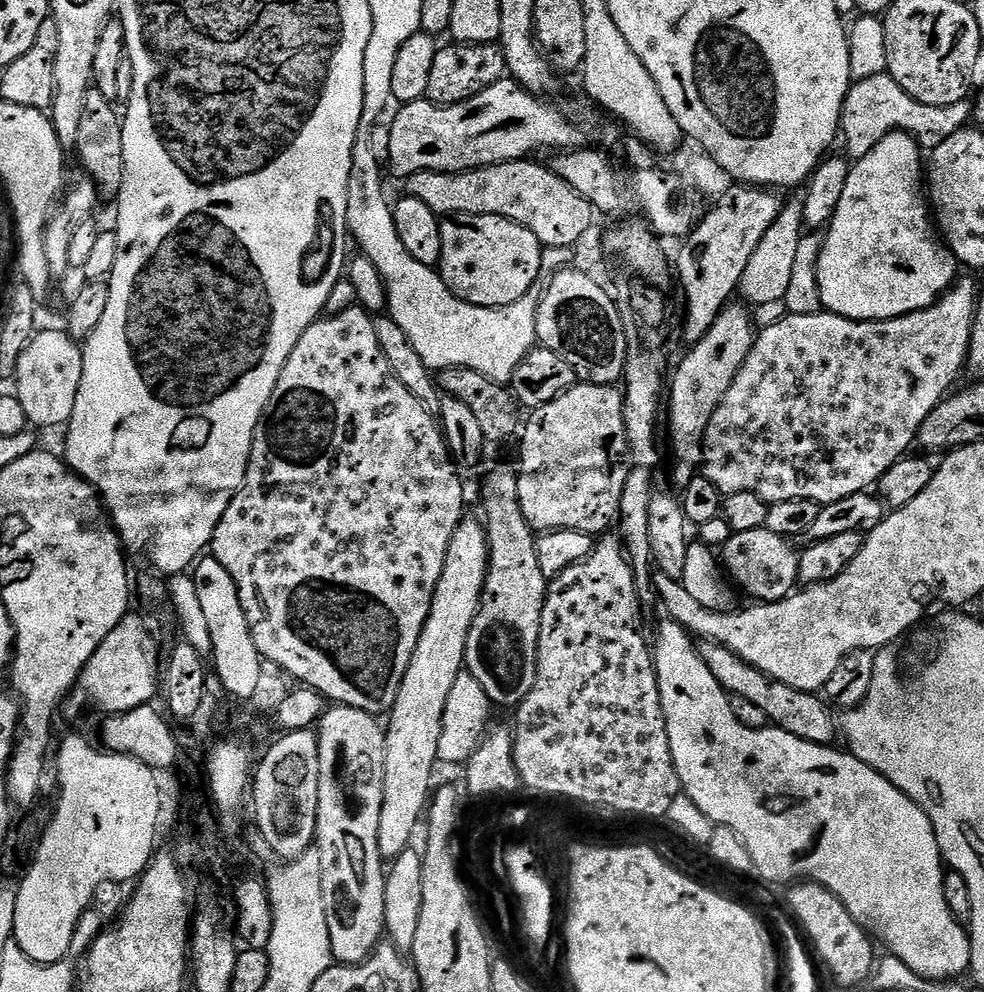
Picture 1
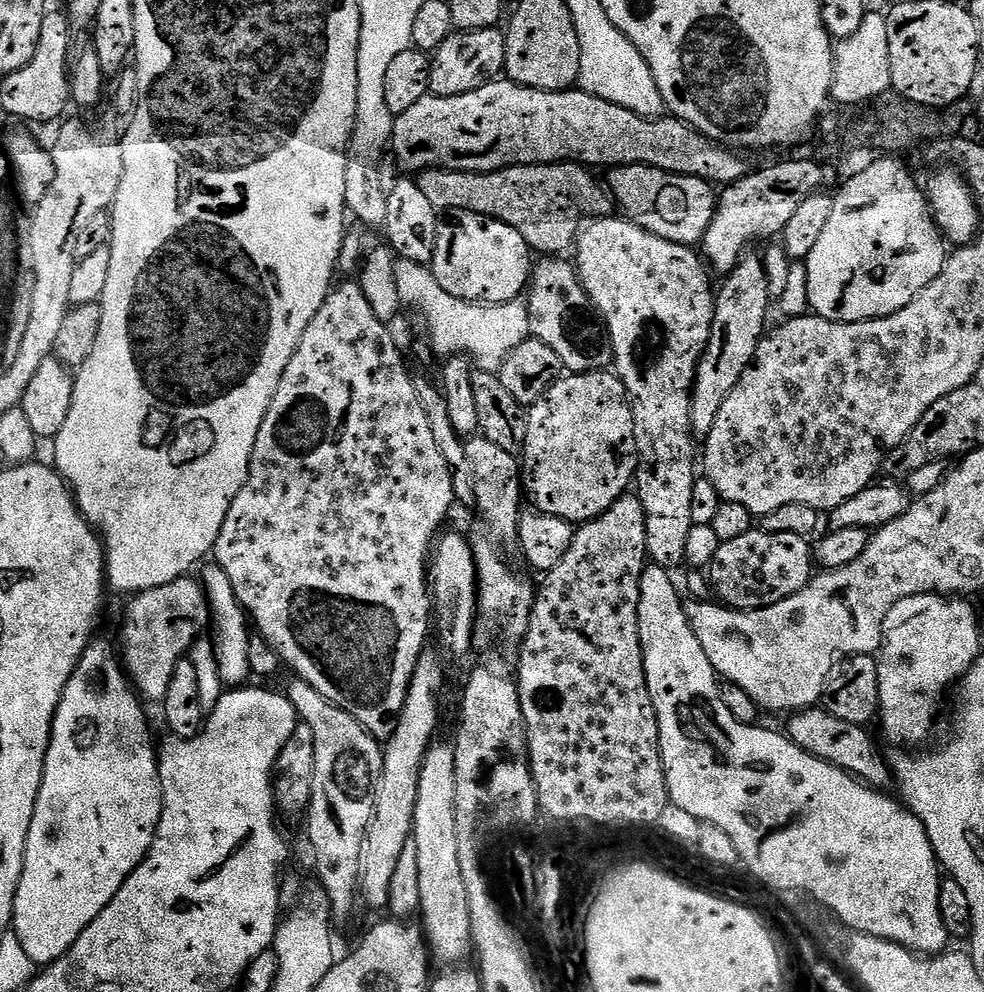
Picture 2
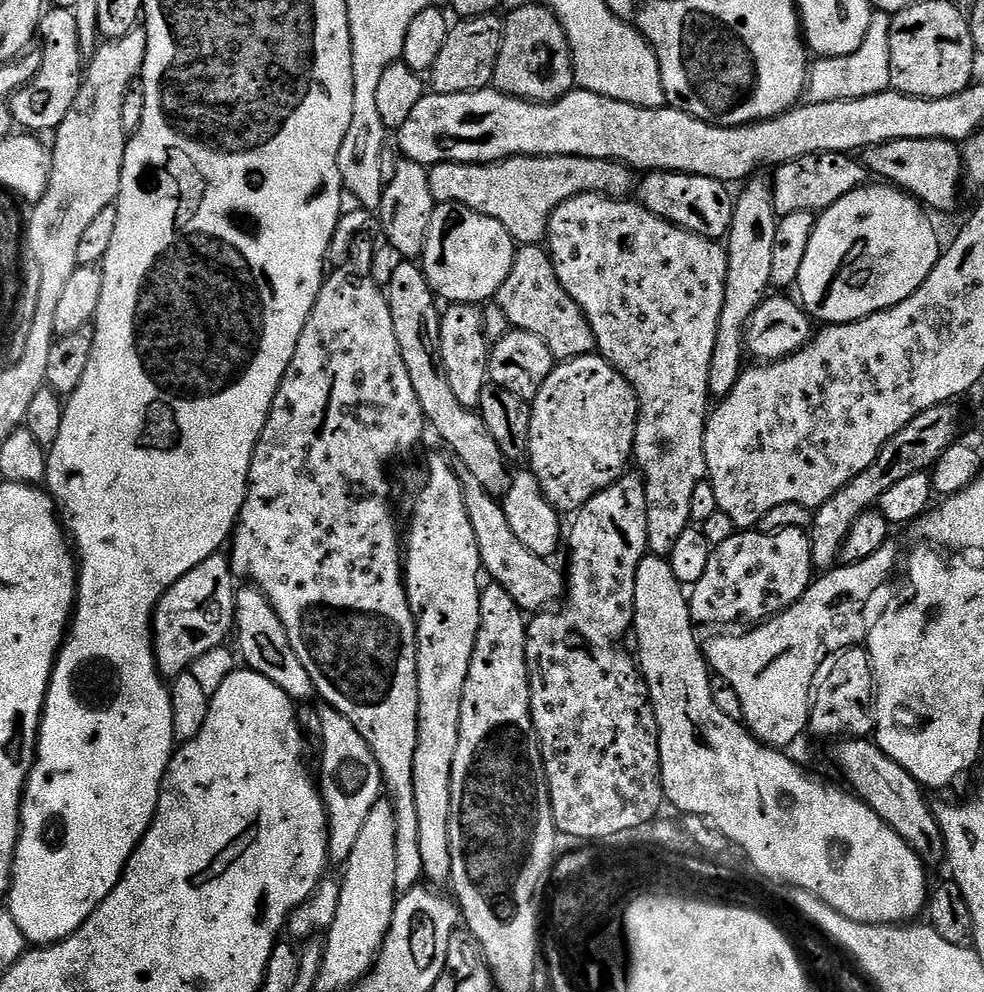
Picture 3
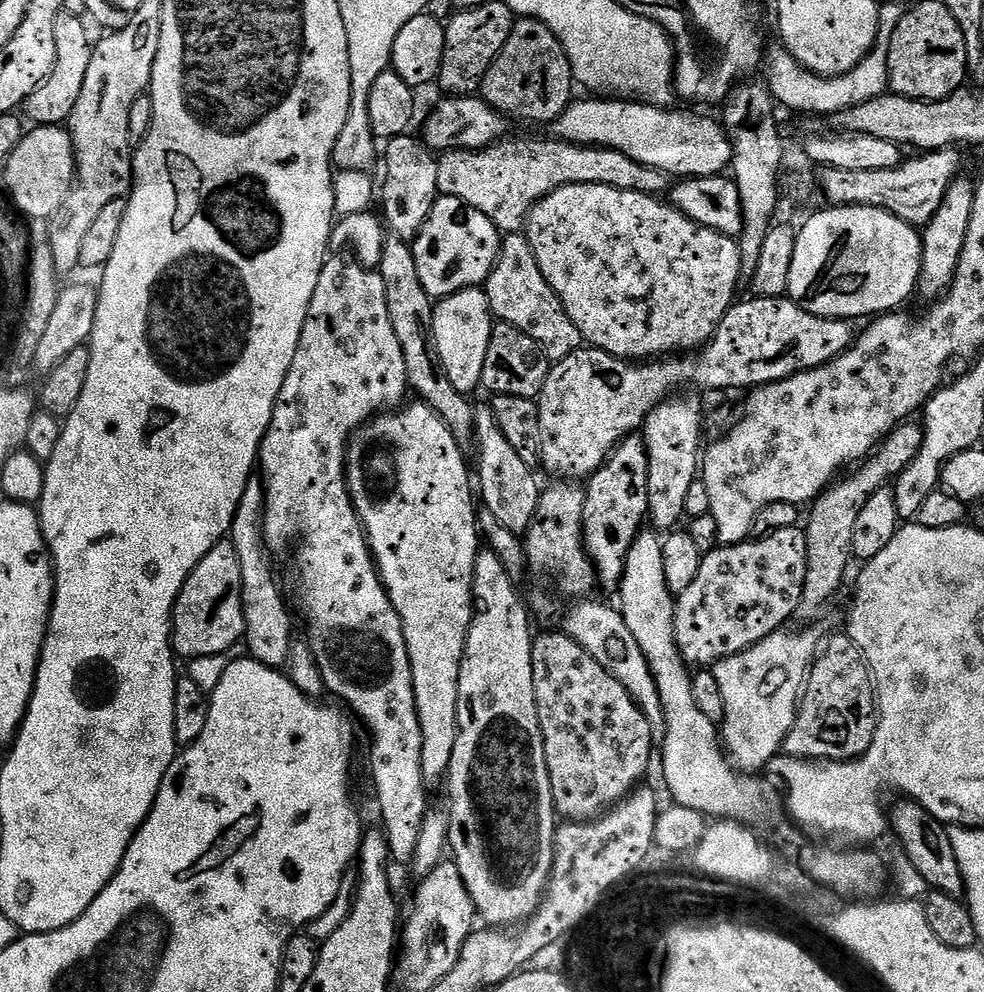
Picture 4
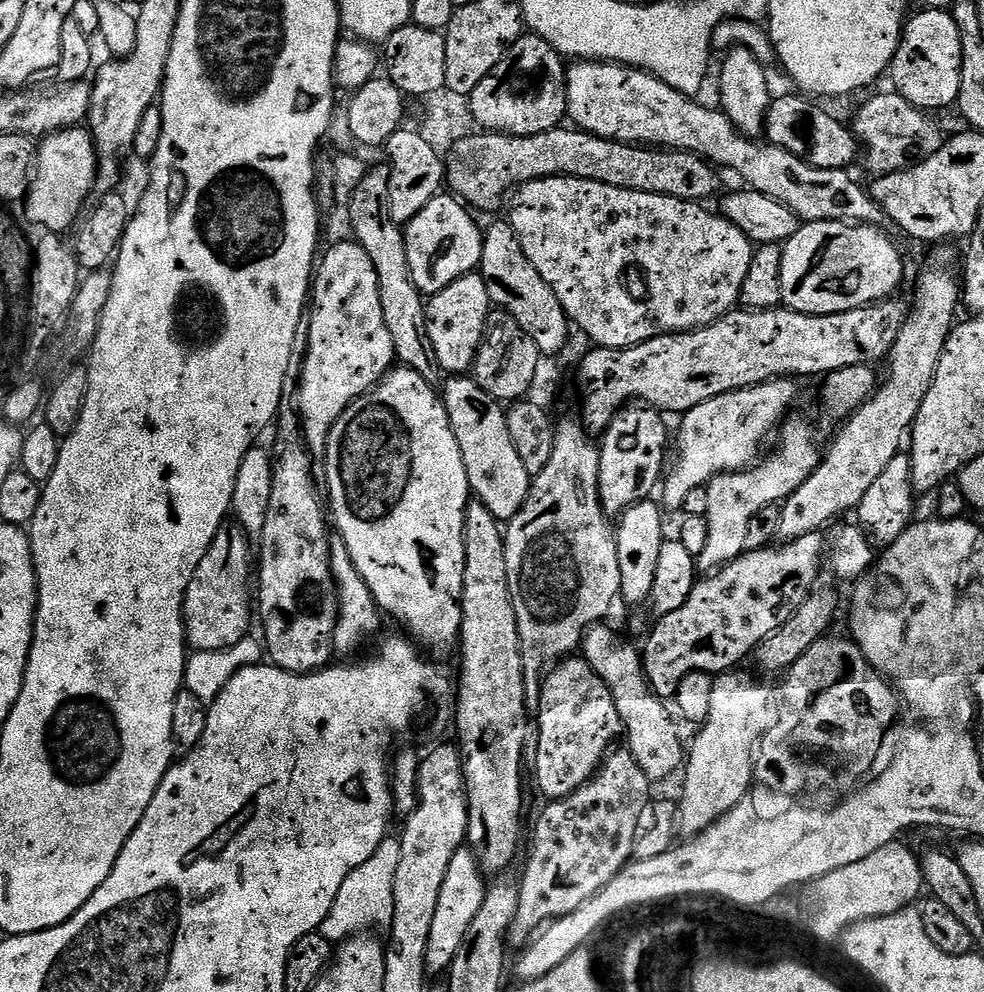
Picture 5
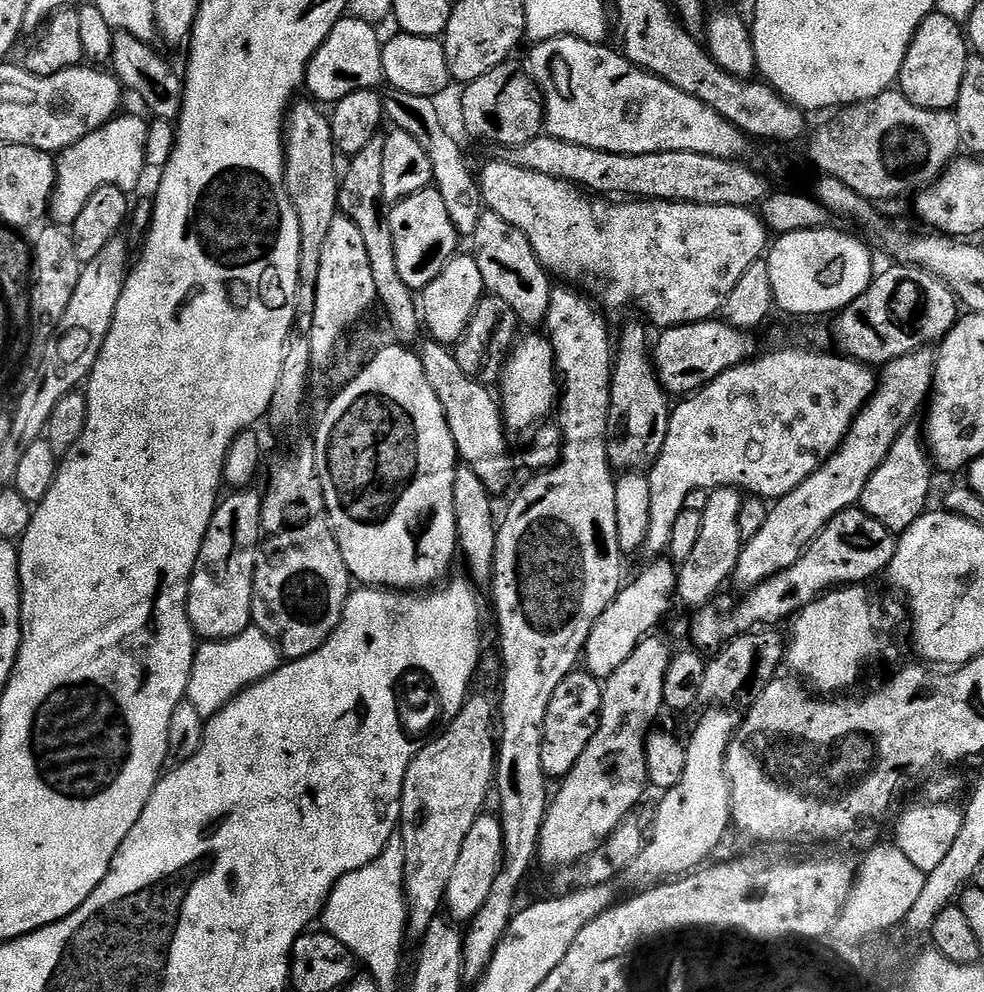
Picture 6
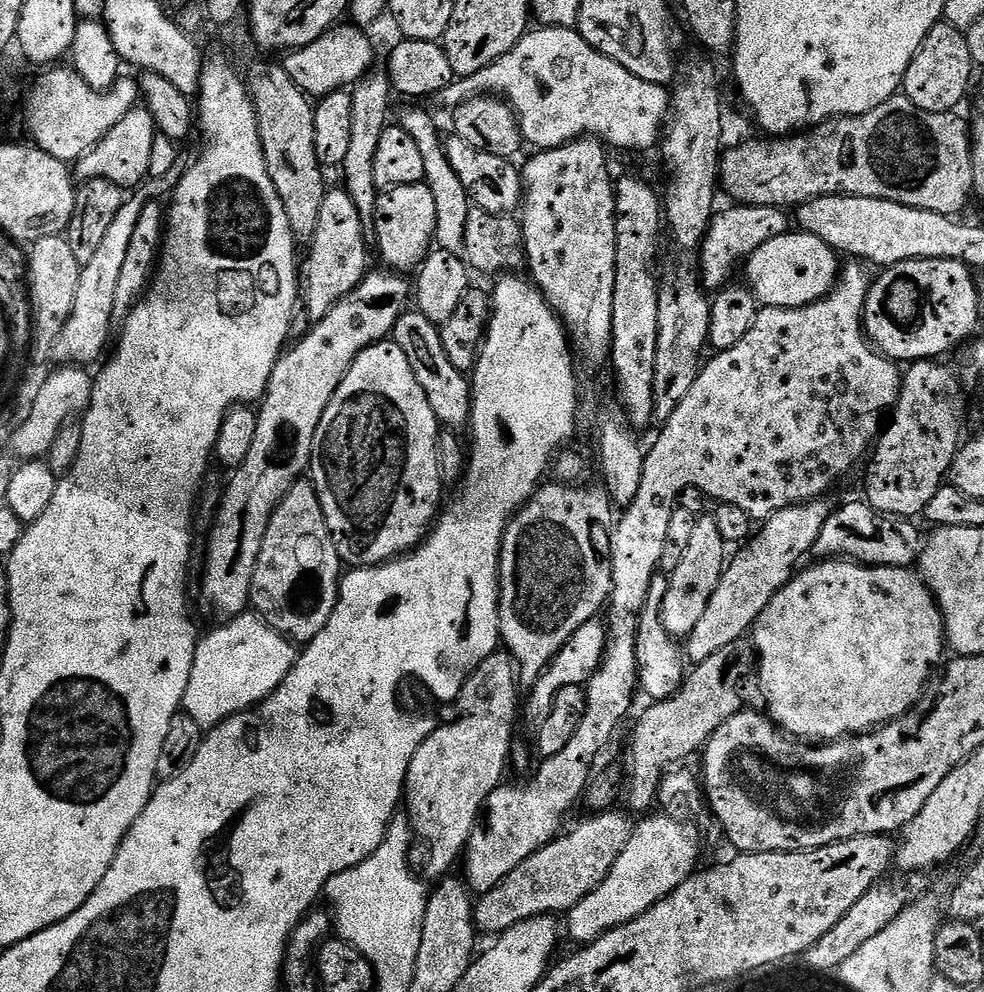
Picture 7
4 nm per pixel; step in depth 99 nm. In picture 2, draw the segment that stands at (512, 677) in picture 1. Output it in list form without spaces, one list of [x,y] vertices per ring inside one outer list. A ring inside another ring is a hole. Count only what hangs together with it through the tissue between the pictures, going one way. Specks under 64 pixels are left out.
[[[477,434],[464,440],[466,462],[470,466],[470,474],[474,474],[474,511],[480,515],[480,521],[473,526],[472,532],[467,533],[468,545],[472,547],[474,562],[476,563],[476,627],[474,629],[474,644],[477,649],[484,648],[488,640],[492,644],[505,644],[512,650],[519,649],[524,642],[524,635],[530,622],[532,604],[536,600],[534,584],[527,580],[520,572],[515,572],[506,561],[500,557],[496,548],[508,548],[520,539],[518,526],[520,525],[520,496],[522,500],[522,464],[513,453],[502,450],[494,442],[490,442],[483,434]]]

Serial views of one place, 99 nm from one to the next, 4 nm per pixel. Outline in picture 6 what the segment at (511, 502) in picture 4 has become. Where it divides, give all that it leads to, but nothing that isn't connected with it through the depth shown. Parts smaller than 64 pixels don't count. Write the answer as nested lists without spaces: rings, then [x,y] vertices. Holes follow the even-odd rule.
[[[428,338],[419,345],[420,361],[422,370],[426,370],[426,379],[430,381],[430,386],[434,386],[434,394],[438,394],[438,402],[442,402],[442,410],[448,419],[450,434],[454,434],[454,446],[457,457],[469,468],[478,474],[478,478],[488,487],[489,493],[504,492],[508,488],[508,483],[512,480],[512,460],[508,457],[509,433],[502,415],[501,405],[491,396],[489,389],[483,384],[474,382],[464,371],[462,366],[458,366],[455,355],[445,345]]]

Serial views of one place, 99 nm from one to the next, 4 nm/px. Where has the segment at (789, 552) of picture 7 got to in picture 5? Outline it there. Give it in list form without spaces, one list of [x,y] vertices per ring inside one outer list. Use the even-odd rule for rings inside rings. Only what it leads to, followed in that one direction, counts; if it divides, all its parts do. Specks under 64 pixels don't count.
[[[940,246],[928,260],[928,265],[920,272],[920,277],[916,280],[916,297],[911,297],[910,311],[904,319],[902,330],[898,330],[898,338],[894,342],[892,351],[886,357],[888,364],[888,377],[879,381],[878,387],[857,412],[852,413],[839,425],[840,433],[832,440],[832,445],[827,445],[826,451],[820,457],[820,464],[790,494],[787,500],[780,504],[782,522],[780,523],[781,541],[787,542],[797,540],[811,532],[820,532],[831,522],[835,516],[840,516],[843,512],[851,513],[862,502],[862,497],[866,495],[866,490],[870,490],[870,485],[882,475],[882,470],[890,462],[894,462],[896,456],[901,455],[900,443],[905,443],[918,410],[922,410],[922,401],[926,399],[926,394],[930,394],[930,386],[934,382],[934,374],[938,370],[938,362],[942,358],[942,350],[946,346],[946,338],[952,333],[954,325],[957,323],[956,307],[959,309],[962,304],[962,280],[958,275],[958,256],[952,246]]]

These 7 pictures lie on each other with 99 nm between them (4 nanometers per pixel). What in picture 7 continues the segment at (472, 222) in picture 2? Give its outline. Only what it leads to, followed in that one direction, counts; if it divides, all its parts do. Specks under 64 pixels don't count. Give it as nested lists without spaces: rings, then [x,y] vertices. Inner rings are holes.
[[[424,182],[381,191],[376,198],[374,225],[376,224],[376,244],[380,247],[380,256],[388,263],[385,265],[400,274],[419,269],[428,253],[433,251],[437,222],[434,196]]]

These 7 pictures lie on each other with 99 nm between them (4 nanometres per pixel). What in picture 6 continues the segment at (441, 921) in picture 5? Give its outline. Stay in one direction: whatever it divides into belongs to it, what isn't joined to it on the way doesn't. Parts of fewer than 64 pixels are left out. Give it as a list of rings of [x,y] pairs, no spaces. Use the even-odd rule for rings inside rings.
[[[488,815],[479,816],[470,834],[466,834],[466,842],[462,842],[462,854],[458,854],[454,874],[450,877],[446,912],[456,922],[471,922],[478,914],[478,910],[482,910],[486,898],[490,898],[490,890],[494,890],[494,882],[498,878],[500,867],[504,864],[504,827],[495,815]]]

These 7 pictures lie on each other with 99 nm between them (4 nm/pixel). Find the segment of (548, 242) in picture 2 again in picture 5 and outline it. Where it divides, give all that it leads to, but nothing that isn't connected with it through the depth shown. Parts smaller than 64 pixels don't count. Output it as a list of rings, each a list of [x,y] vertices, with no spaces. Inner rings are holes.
[[[561,126],[533,136],[477,131],[453,143],[444,160],[444,170],[451,195],[477,213],[498,211],[504,195],[506,200],[509,193],[521,184],[547,176],[586,178],[626,190],[697,202],[708,202],[720,188],[717,169],[703,156],[683,150],[657,150],[652,146],[621,144],[618,140],[582,132],[575,126]]]

